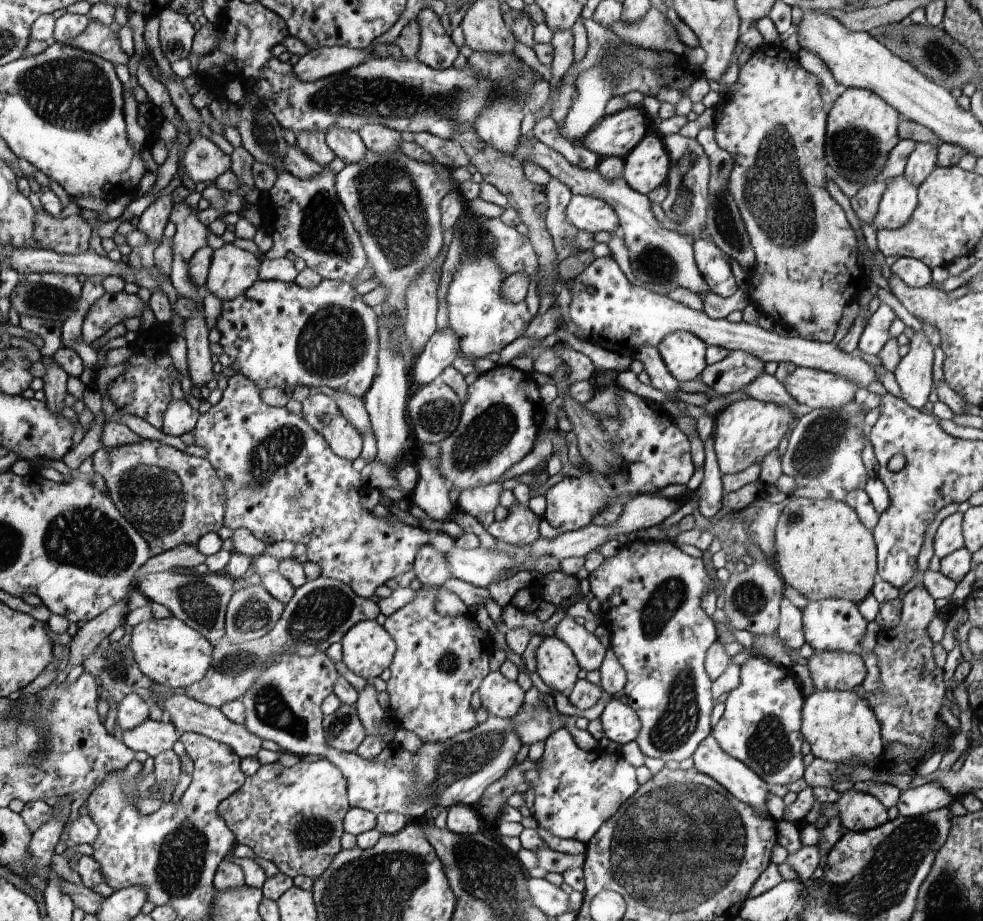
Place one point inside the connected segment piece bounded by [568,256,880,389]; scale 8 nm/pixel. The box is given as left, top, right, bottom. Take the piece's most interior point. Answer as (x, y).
(616, 315)

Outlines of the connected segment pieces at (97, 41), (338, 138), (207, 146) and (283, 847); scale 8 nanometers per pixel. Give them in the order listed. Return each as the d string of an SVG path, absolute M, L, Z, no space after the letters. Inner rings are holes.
M89 20L88 26L74 40L65 44L96 53L112 64L129 64L129 56L121 48L117 27L100 20Z
M331 128L326 131L325 136L326 144L334 151L335 158L344 160L344 164L354 164L364 158L367 148L358 131Z
M196 136L190 141L184 158L180 160L180 173L192 182L214 183L216 178L231 169L231 157L227 156L211 140Z
M324 758L318 760L318 762L305 762L301 760L291 768L282 766L278 761L275 764L262 765L256 774L246 777L246 783L239 791L219 805L219 814L226 824L230 826L231 832L235 834L237 845L246 845L250 847L256 854L256 857L274 863L274 865L278 867L280 873L284 873L286 876L294 878L298 875L304 875L316 881L324 875L324 872L327 871L329 867L331 867L335 857L342 851L341 837L346 833L346 830L343 828L343 821L346 819L347 813L351 811L351 808L346 775L342 770L338 769L334 764L331 764L330 761Z

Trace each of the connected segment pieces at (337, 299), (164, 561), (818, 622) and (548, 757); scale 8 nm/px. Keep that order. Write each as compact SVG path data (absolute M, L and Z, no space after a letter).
M323 279L320 285L312 289L299 288L295 283L284 283L281 281L258 280L249 291L244 292L244 295L238 296L233 300L224 300L221 302L221 314L216 320L215 327L221 337L219 343L224 349L224 353L234 361L232 368L237 373L246 376L249 380L255 382L261 390L279 387L286 389L291 387L294 390L297 386L306 386L310 390L316 390L320 387L329 387L330 389L346 390L351 396L363 398L371 389L371 385L375 383L375 377L378 375L378 355L379 355L379 334L378 334L378 316L377 309L366 306L362 296L357 290L352 288L347 281L339 279Z
M190 544L181 545L173 550L153 556L141 568L136 570L132 578L134 590L138 590L138 584L148 574L174 571L177 568L191 569L201 563L205 563L204 558L204 555L197 550L197 546Z
M821 599L808 602L801 612L806 643L815 652L843 651L863 656L860 641L869 622L861 616L858 605L845 599Z
M565 728L556 730L546 740L539 768L540 778L532 785L536 792L533 817L539 827L560 839L575 839L587 844L639 791L638 768L624 752L604 752L604 748L584 752L575 744L574 734Z

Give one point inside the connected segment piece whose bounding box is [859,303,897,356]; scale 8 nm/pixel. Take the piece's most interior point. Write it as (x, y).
(875, 336)

